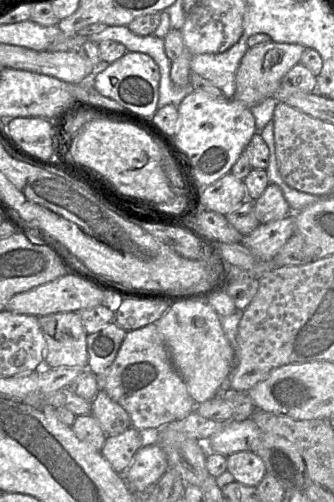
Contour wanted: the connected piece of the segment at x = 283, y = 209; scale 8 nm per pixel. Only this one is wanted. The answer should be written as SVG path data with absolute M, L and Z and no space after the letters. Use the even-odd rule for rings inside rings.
M270 183L254 201L254 209L260 224L282 219L292 213L282 190L274 183Z

